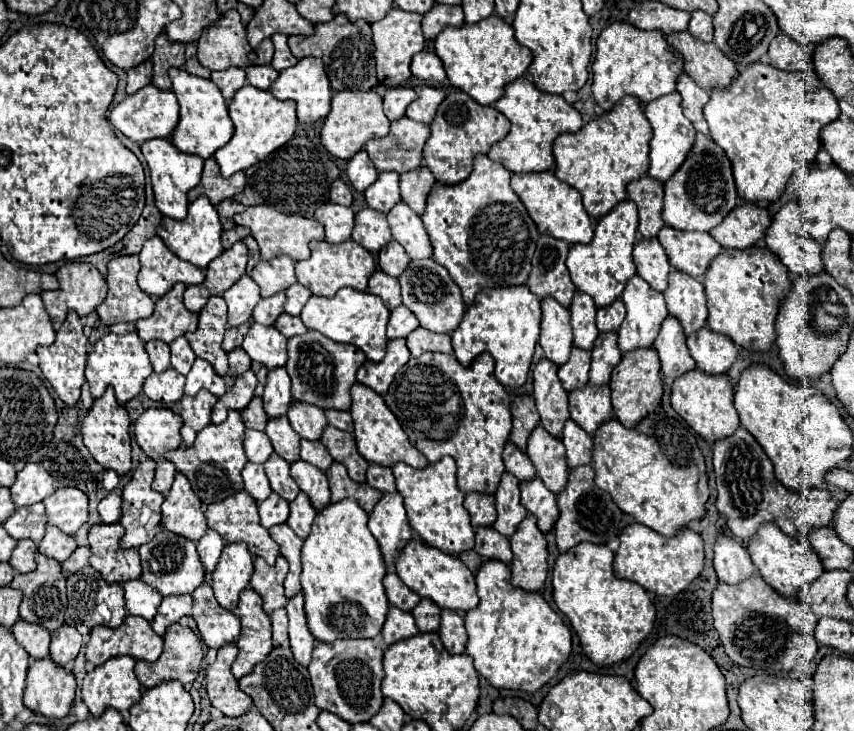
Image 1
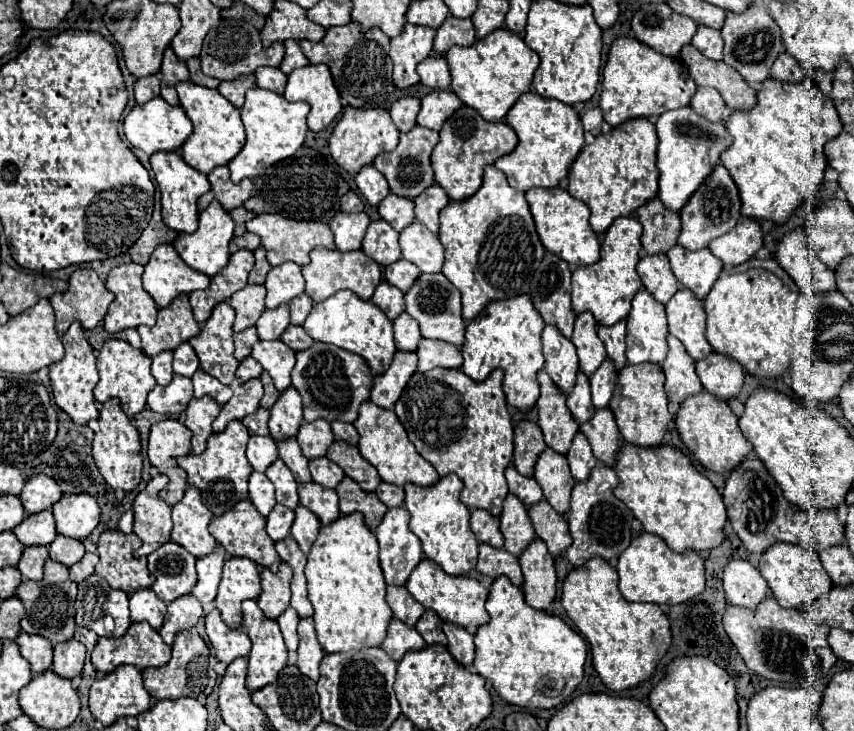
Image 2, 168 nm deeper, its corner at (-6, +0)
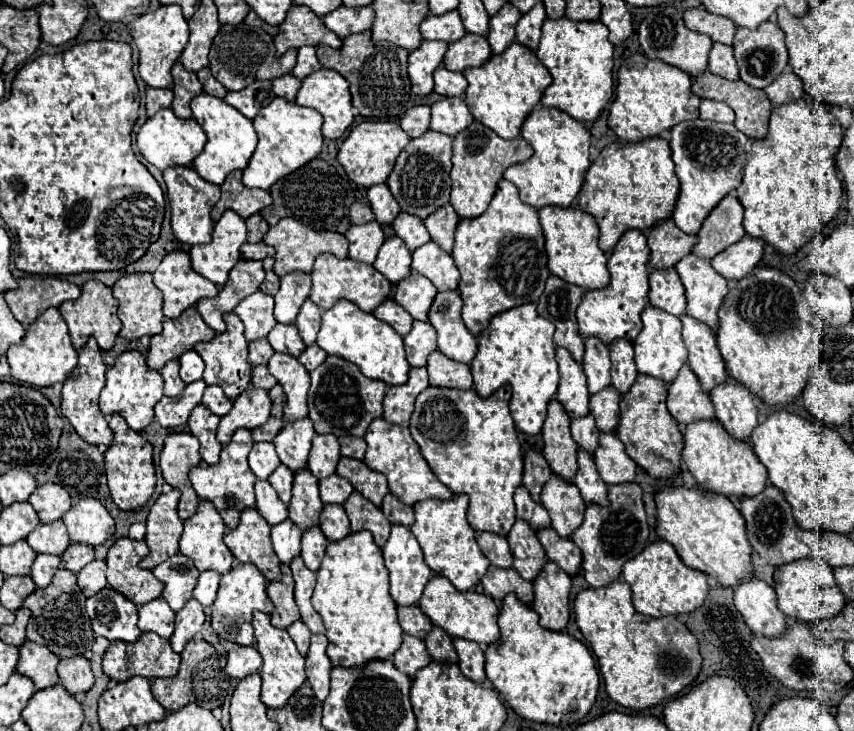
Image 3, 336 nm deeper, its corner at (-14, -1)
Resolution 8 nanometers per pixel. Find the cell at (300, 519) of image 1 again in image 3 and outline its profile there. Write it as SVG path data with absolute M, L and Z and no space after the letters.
M312 528L312 530L304 532L304 536L302 536L302 554L300 556L302 556L308 570L318 572L320 562L322 562L324 552L326 552L326 546L328 546L328 540L322 534L320 528Z

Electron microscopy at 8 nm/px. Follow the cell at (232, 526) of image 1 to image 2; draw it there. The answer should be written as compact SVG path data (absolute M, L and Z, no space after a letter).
M244 499L240 503L236 503L230 511L226 511L224 515L218 515L210 521L210 533L214 535L214 539L234 557L248 557L254 563L268 567L272 573L278 571L280 565L280 555L276 555L274 549L274 541L270 539L270 535L266 533L266 517L260 515L254 507L254 503L250 499Z

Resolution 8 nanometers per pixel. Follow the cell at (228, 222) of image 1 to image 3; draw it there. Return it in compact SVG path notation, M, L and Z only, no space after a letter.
M254 214L254 216L246 218L246 226L248 226L248 242L252 242L252 244L260 242L270 228L260 214Z

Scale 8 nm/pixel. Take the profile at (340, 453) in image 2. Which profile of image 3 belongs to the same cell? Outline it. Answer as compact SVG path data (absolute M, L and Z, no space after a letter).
M342 458L338 462L336 474L346 478L354 486L354 490L360 492L364 498L368 498L374 506L380 506L384 496L388 494L384 476L380 472L372 472L366 464L362 464L362 460Z

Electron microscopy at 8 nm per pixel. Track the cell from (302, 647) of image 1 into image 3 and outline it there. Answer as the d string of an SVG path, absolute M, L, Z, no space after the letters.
M314 634L312 636L312 642L310 642L310 650L306 654L306 676L308 676L308 682L314 690L314 696L324 702L326 696L328 696L328 686L330 686L330 670L332 670L332 664L326 656L326 646L328 646L328 640L324 634Z

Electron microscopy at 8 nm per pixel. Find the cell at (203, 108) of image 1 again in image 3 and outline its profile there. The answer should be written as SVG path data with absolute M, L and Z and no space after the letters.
M200 94L192 100L192 114L194 114L194 120L202 126L202 130L208 136L206 148L194 160L194 170L206 182L212 182L212 184L220 186L230 172L244 170L248 166L248 160L250 160L250 156L252 156L252 152L258 144L252 120L242 116L236 108L228 106L224 100L212 98L208 94Z

